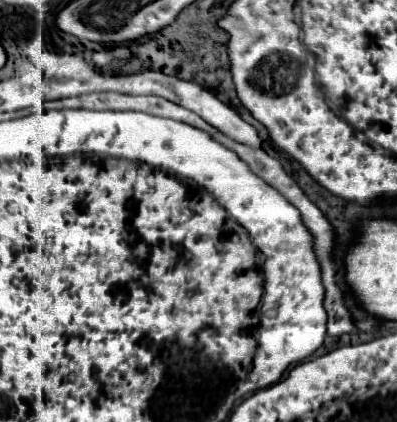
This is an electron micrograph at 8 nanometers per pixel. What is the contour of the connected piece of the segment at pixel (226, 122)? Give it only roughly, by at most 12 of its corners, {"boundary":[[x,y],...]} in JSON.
{"boundary":[[147,71],[121,91],[157,95],[197,113],[237,143],[261,149],[257,129],[193,81]]}

